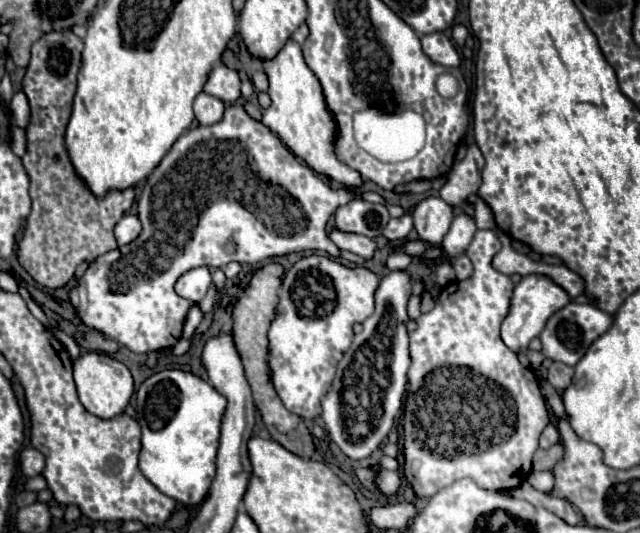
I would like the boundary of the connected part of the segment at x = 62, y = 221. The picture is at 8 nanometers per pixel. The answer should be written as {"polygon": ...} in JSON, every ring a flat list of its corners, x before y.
{"polygon":[[52,31,44,35,40,41,32,45,32,59,30,59,30,65,26,69,24,83,22,83,22,89,32,109,30,123,26,127,28,147,22,157,22,165,30,177,32,209,26,219,24,235,18,241,16,257,18,257,18,263,24,267,24,271,30,273,30,277,36,283,44,287,52,287,52,289,64,287,72,279,76,267,82,261,94,261,106,251,112,251,118,247,114,239,114,227,122,219,122,215,132,207,132,201,134,201,134,189,126,189,120,193,114,191,106,199,98,201,78,179,68,159,68,153,64,147,64,131,66,131,66,123,72,111,72,97,76,93,76,73,80,69,80,53,82,53,82,39,76,37,72,31]]}

